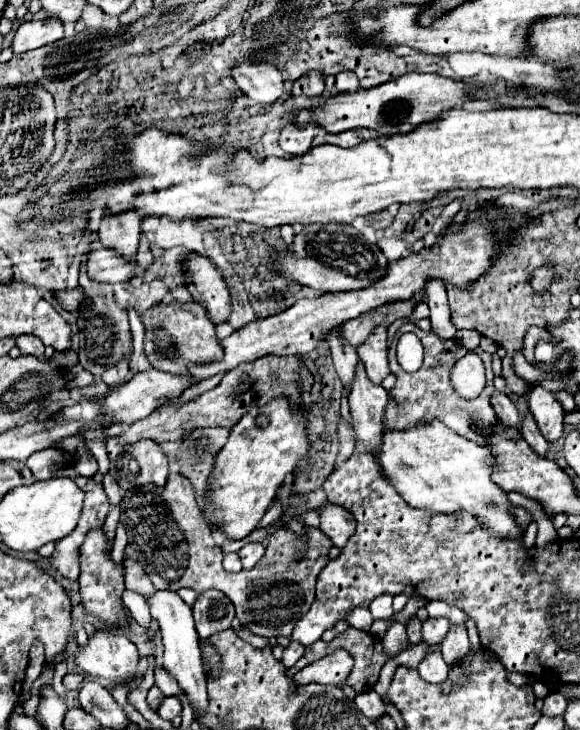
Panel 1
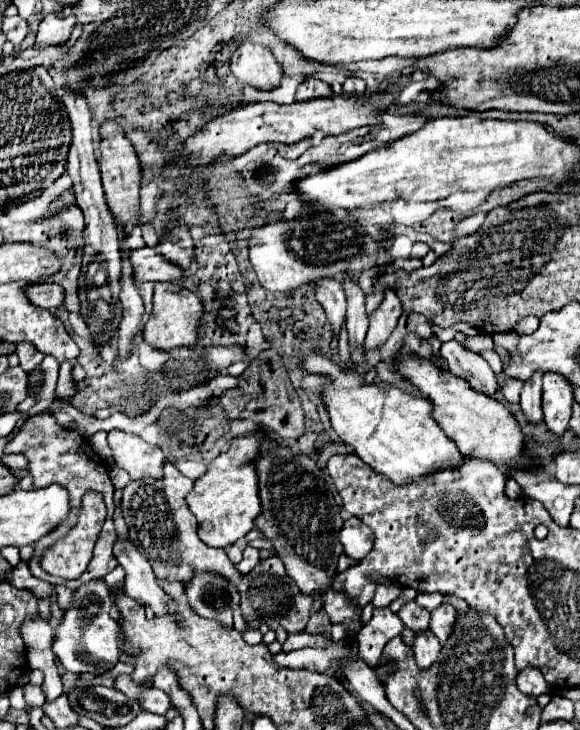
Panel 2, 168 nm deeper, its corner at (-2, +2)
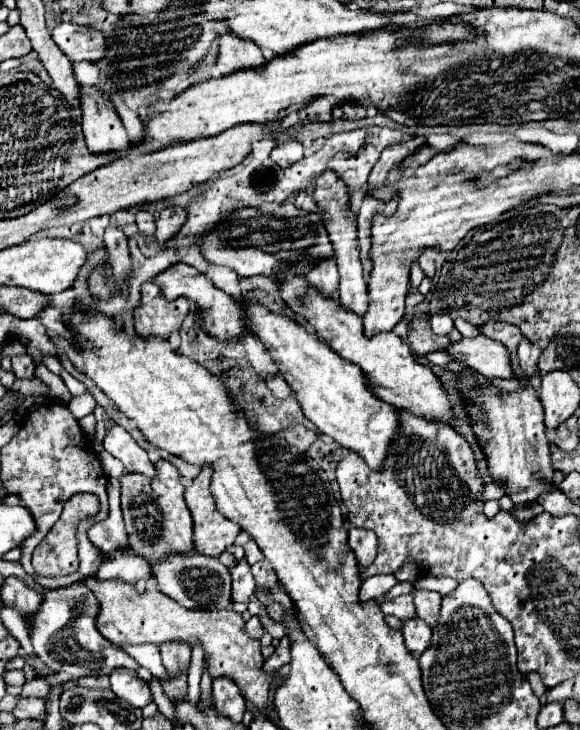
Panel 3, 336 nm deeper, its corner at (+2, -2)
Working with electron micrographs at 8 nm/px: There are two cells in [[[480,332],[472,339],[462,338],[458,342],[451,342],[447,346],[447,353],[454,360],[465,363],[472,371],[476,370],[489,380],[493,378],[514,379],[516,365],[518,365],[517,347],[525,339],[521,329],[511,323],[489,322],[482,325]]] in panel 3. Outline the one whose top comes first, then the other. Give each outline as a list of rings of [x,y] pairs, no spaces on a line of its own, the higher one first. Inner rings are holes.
[[[494,321],[485,323],[485,325],[482,325],[479,329],[481,334],[504,344],[505,347],[509,349],[514,366],[518,365],[518,356],[516,354],[517,347],[520,342],[525,339],[525,336],[519,327],[516,327],[516,325],[511,323]]]
[[[478,333],[472,339],[462,338],[447,346],[447,353],[454,360],[465,363],[472,371],[476,370],[489,380],[493,378],[514,379],[516,367],[509,349],[495,339]]]

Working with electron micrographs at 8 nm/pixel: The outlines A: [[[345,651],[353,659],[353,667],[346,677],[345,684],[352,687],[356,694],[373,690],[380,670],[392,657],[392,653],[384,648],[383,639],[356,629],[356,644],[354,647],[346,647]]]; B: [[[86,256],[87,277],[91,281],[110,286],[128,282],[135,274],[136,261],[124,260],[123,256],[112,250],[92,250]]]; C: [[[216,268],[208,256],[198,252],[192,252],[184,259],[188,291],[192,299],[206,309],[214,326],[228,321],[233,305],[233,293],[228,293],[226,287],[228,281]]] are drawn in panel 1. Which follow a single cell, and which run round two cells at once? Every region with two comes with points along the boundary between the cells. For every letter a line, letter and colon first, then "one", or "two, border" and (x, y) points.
A: one
B: one
C: one

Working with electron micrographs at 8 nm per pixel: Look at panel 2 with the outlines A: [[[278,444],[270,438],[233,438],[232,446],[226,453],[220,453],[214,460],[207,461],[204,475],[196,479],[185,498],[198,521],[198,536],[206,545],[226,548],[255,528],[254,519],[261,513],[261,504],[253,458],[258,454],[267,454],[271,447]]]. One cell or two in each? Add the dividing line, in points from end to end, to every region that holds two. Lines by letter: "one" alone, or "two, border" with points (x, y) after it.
A: one

